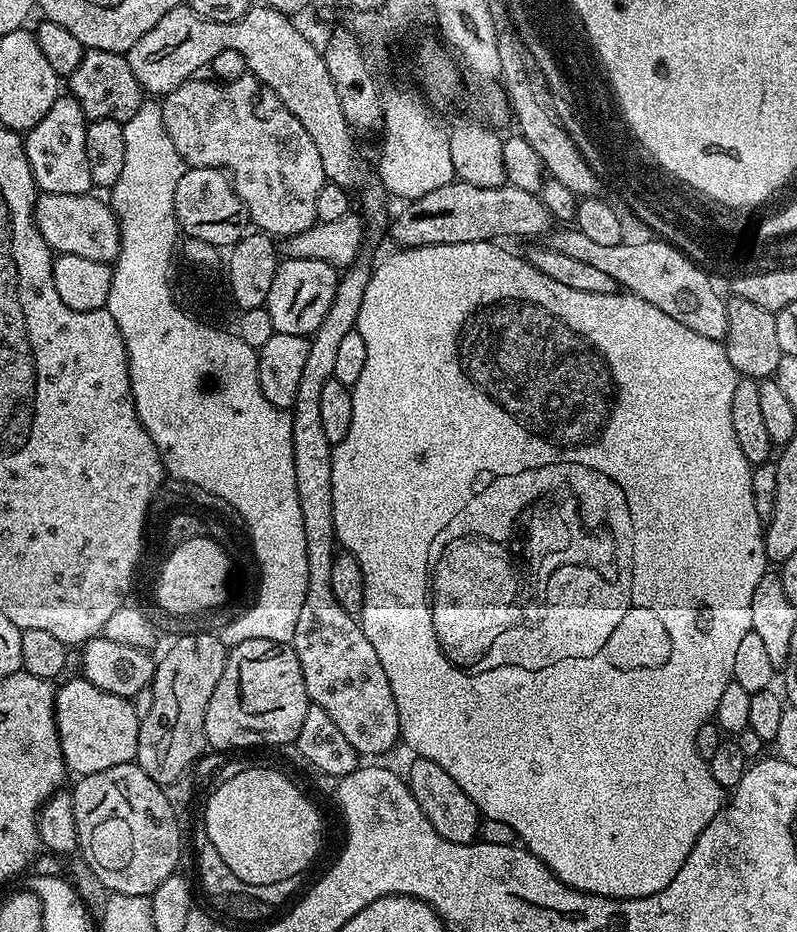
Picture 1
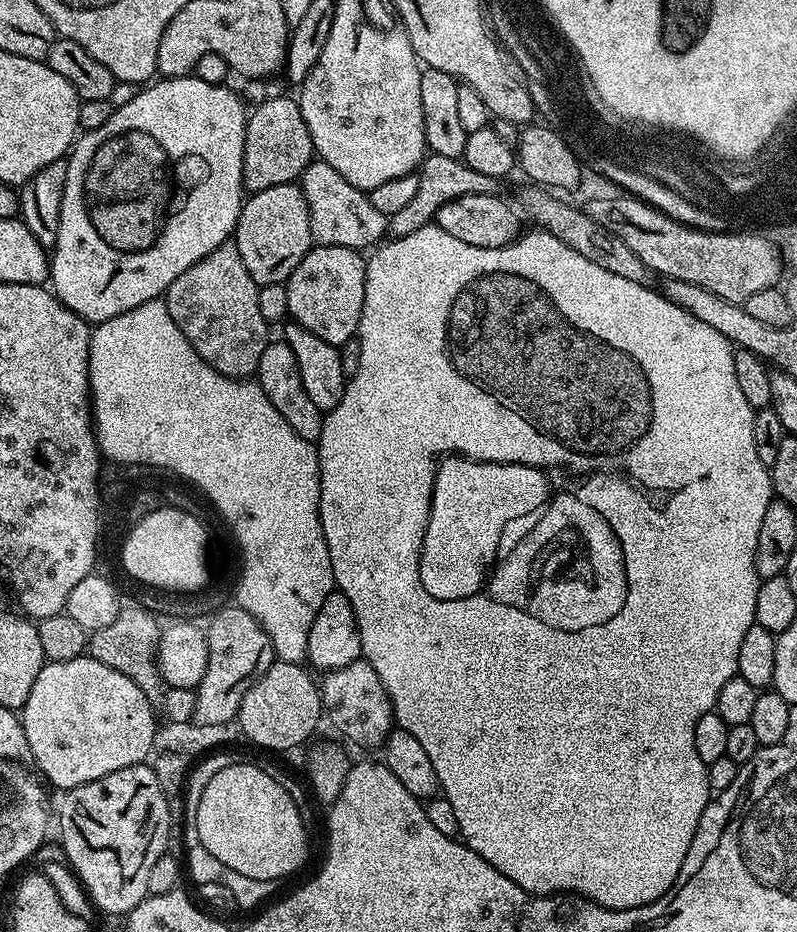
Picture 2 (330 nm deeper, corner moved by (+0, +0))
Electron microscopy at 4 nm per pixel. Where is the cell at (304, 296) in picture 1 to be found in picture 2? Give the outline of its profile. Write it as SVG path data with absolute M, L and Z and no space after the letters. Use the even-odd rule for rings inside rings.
M316 244L306 254L306 258L302 258L302 262L298 262L298 266L286 281L288 316L295 323L310 330L310 334L318 334L318 338L322 338L322 342L342 346L346 341L353 339L360 330L367 269L365 257L355 248Z

